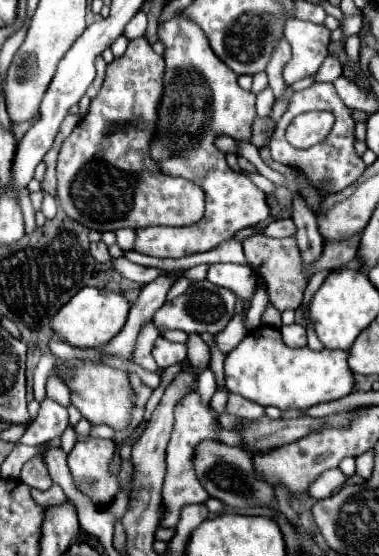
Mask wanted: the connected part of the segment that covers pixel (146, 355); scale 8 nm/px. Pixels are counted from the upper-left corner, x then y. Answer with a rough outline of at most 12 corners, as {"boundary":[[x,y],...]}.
{"boundary":[[151,320],[141,328],[135,344],[135,362],[157,372],[151,356],[159,338]]}

